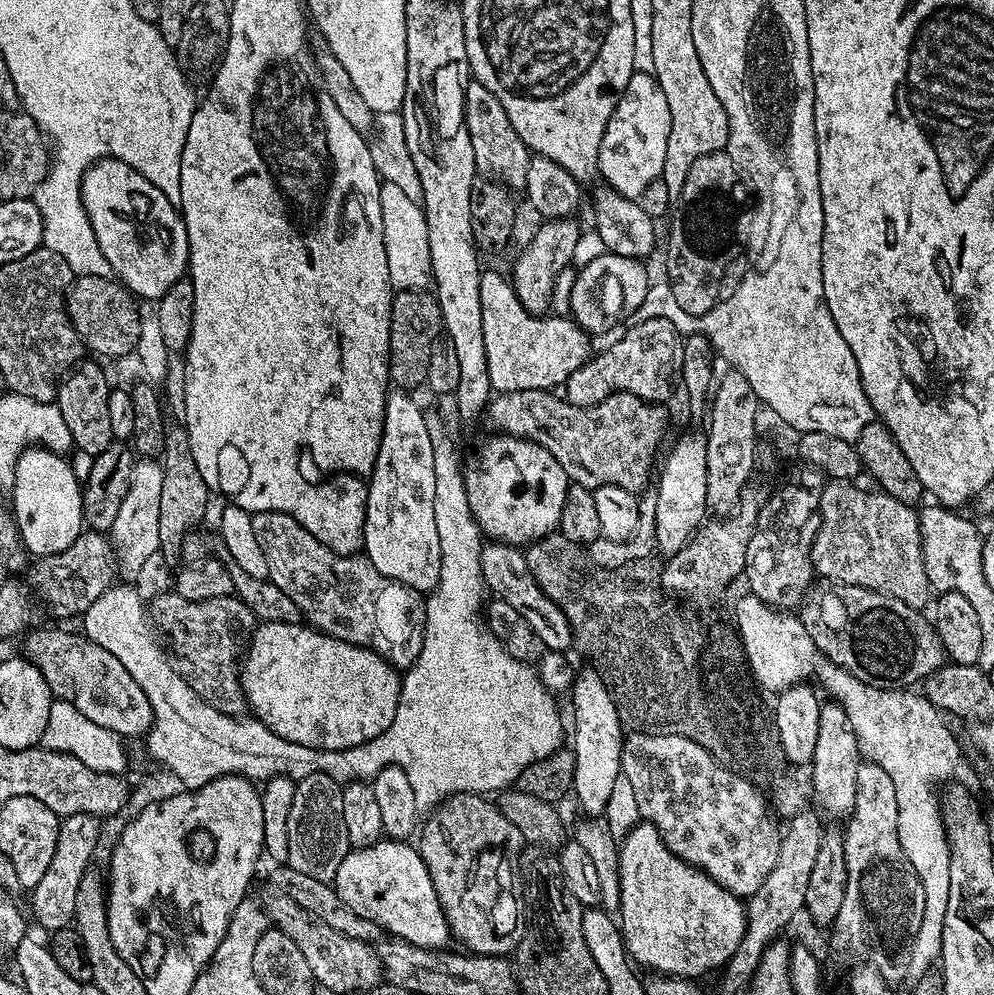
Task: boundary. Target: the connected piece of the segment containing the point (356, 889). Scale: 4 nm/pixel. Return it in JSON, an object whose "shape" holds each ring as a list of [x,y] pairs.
{"shape":[[[382,838],[377,844],[352,848],[346,858],[342,858],[342,866],[338,866],[334,881],[337,901],[343,907],[354,910],[354,914],[370,918],[370,922],[377,924],[379,920],[384,920],[384,928],[387,924],[392,924],[392,928],[401,928],[400,915],[411,908],[416,912],[429,908],[434,914],[439,913],[440,903],[430,882],[430,874],[419,851],[410,845],[408,842]]]}

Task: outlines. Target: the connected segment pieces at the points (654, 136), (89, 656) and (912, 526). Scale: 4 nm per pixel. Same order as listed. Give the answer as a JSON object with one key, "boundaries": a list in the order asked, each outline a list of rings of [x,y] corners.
{"boundaries":[[[[633,71],[630,82],[626,90],[620,96],[620,101],[616,104],[614,114],[606,126],[608,140],[602,138],[604,147],[604,168],[599,171],[603,176],[636,176],[640,184],[650,186],[652,180],[659,180],[664,175],[664,163],[666,162],[666,138],[670,138],[670,106],[666,106],[666,94],[658,86],[656,77],[651,72]]],[[[40,628],[37,632],[31,632],[23,637],[23,655],[38,666],[55,699],[70,702],[74,710],[82,710],[90,722],[106,726],[106,730],[122,738],[143,737],[151,729],[150,698],[142,694],[142,686],[130,678],[126,666],[122,666],[122,662],[118,662],[110,650],[102,650],[102,646],[83,634],[75,636],[60,628]]],[[[832,480],[820,489],[820,529],[810,549],[816,572],[828,582],[862,586],[882,594],[890,594],[911,608],[927,609],[930,604],[928,570],[924,567],[924,550],[920,539],[917,509],[903,504],[879,490],[863,492],[852,482]]]]}

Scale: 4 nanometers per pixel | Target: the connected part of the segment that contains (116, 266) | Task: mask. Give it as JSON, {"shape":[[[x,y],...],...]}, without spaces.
{"shape":[[[109,158],[100,160],[97,164],[91,164],[85,170],[80,183],[80,197],[84,203],[90,226],[94,230],[96,244],[102,250],[106,262],[110,262],[115,279],[123,284],[132,293],[133,297],[139,298],[141,301],[143,301],[142,299],[152,300],[151,302],[159,301],[160,296],[166,294],[166,290],[170,290],[170,286],[174,286],[174,282],[185,279],[188,270],[188,231],[184,225],[184,217],[180,215],[177,205],[171,204],[166,198],[166,194],[162,190],[158,190],[158,186],[154,186],[154,182],[150,182],[142,174],[138,174],[138,170],[134,170],[126,162]]]}

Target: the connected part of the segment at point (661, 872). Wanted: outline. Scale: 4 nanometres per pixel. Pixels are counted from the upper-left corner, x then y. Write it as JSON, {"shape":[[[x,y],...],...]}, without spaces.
{"shape":[[[641,822],[628,829],[627,836],[619,841],[620,844],[620,861],[617,862],[616,868],[620,871],[620,916],[618,915],[618,923],[620,933],[624,935],[624,950],[629,957],[641,969],[653,968],[651,971],[656,974],[665,976],[675,976],[677,978],[700,978],[696,976],[704,976],[707,972],[723,969],[725,964],[738,948],[738,944],[745,934],[746,926],[746,910],[745,903],[741,897],[733,895],[732,892],[726,890],[721,884],[714,882],[712,878],[706,875],[700,869],[695,869],[692,864],[687,864],[684,860],[679,860],[661,841],[658,830],[653,824]]]}

